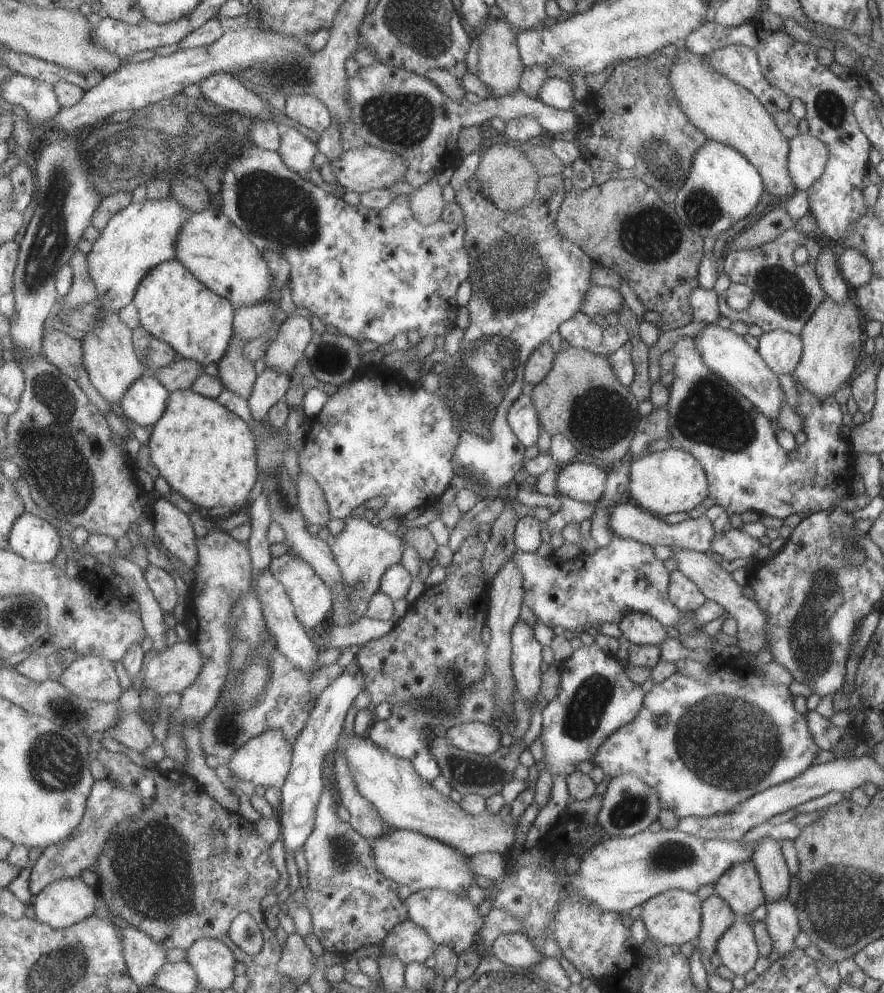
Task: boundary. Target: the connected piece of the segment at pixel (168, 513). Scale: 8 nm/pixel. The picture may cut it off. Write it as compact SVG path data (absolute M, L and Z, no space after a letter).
M161 497L154 504L152 523L162 547L195 570L200 554L187 513L179 510L168 498Z

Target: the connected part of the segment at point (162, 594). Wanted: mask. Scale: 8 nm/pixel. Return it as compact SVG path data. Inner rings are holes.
M149 565L144 570L144 575L148 580L148 585L157 597L163 612L166 615L177 612L179 594L177 594L175 578L173 578L169 572L163 570L163 568L153 565Z

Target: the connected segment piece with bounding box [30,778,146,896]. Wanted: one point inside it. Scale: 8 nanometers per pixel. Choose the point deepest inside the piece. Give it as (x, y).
(109, 804)

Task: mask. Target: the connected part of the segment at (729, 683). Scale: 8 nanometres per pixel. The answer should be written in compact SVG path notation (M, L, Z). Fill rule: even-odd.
M718 658L711 660L706 665L708 666L707 683L700 683L695 679L675 672L664 678L659 684L653 685L651 690L644 695L641 710L635 715L635 718L626 725L614 730L606 738L605 742L599 746L597 753L590 760L587 760L592 766L599 766L601 768L606 780L621 775L638 775L647 786L653 787L660 808L671 810L677 820L685 817L704 819L711 816L711 814L721 814L721 812L733 810L733 807L736 807L750 796L801 774L803 770L812 764L812 761L819 752L807 730L805 715L797 714L793 709L793 697L788 693L787 686L763 684L763 678L758 671L746 663L742 665L733 659L722 660Z

